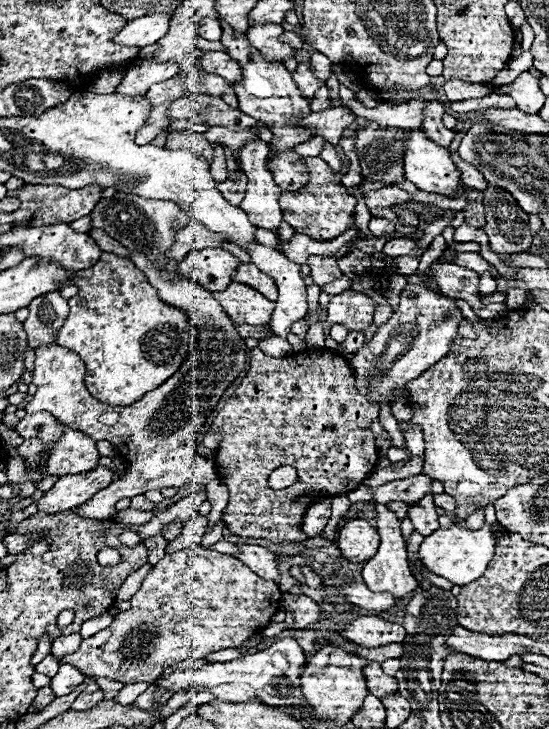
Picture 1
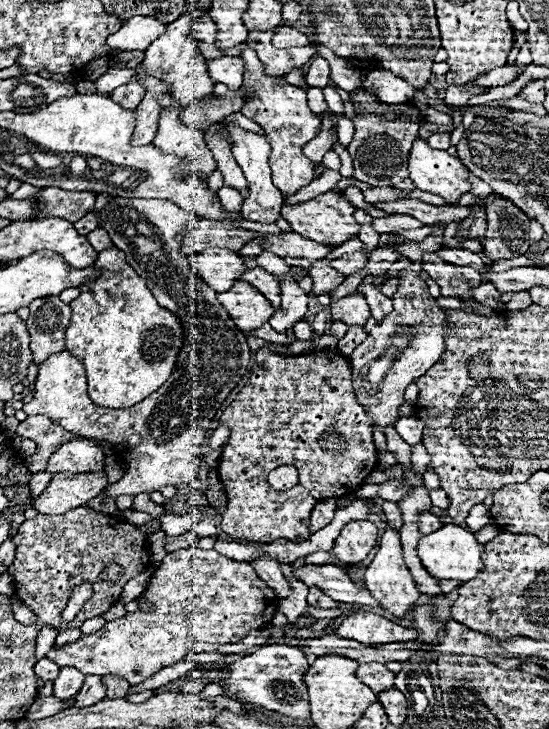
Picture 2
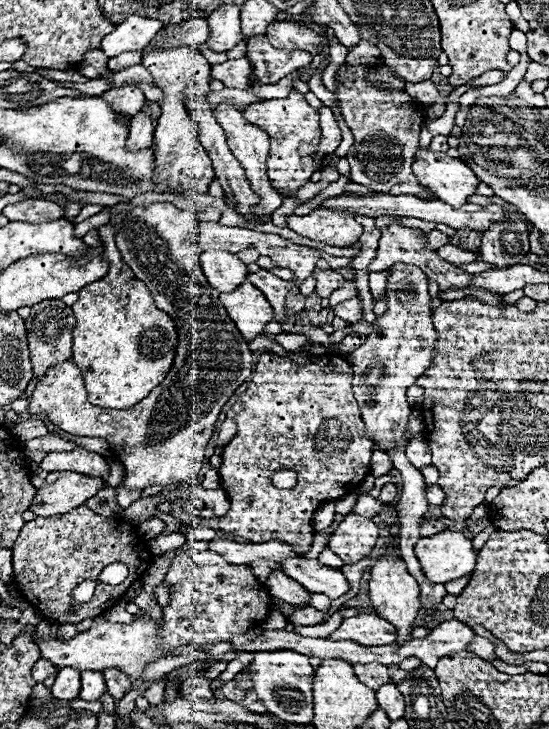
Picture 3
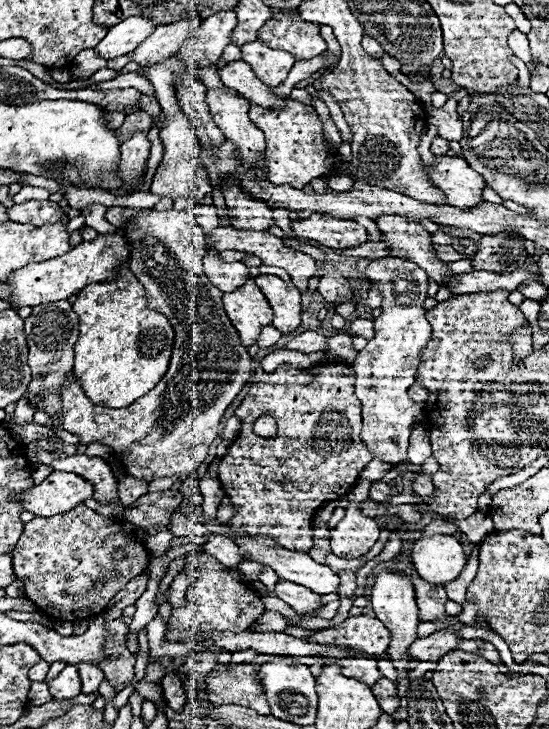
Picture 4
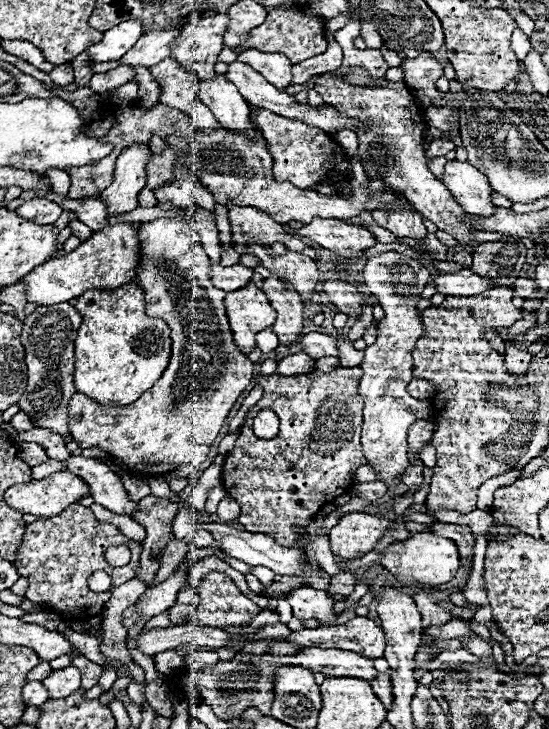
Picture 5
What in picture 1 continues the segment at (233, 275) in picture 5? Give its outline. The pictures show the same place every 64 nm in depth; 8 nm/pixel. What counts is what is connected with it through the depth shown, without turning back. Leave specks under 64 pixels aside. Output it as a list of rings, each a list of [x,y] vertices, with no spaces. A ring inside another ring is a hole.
[[[198,248],[192,250],[176,268],[178,276],[196,280],[206,290],[224,290],[230,282],[232,270],[236,270],[236,256],[222,248]]]

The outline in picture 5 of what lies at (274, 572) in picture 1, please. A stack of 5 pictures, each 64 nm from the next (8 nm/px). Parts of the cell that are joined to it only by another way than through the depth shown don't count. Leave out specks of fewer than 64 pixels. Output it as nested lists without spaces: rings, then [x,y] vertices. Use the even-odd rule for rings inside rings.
[[[298,586],[286,596],[286,600],[290,602],[294,616],[300,620],[314,618],[330,622],[336,618],[332,614],[334,600],[330,598],[330,594],[324,594],[322,590],[312,590],[310,586]]]

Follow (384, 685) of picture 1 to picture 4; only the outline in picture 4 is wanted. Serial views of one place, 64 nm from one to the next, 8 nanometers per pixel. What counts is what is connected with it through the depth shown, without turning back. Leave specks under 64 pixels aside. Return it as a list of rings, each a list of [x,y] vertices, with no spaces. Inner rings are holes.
[[[356,656],[356,658],[340,658],[336,662],[340,662],[344,674],[348,674],[348,676],[352,676],[368,686],[374,686],[382,678],[382,674],[376,666],[376,660],[372,660],[372,658]]]

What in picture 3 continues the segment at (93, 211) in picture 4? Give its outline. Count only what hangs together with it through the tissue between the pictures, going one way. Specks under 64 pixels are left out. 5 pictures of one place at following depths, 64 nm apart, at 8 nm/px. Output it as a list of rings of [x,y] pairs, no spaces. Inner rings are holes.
[[[100,226],[106,250],[102,258],[110,264],[104,280],[84,286],[72,304],[76,326],[72,330],[72,360],[82,368],[88,400],[100,408],[132,408],[146,398],[170,372],[178,332],[174,320],[154,306],[154,298],[142,280],[136,280],[124,264],[114,242],[111,226]]]

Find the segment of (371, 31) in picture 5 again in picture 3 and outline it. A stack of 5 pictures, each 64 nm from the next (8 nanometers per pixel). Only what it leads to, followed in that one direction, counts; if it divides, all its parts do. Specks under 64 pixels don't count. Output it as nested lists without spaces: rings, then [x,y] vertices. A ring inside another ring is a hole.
[[[360,42],[356,48],[352,48],[346,56],[346,64],[350,66],[360,66],[360,64],[378,64],[380,58],[378,58],[378,50],[372,46],[372,44],[366,44],[366,42]]]

